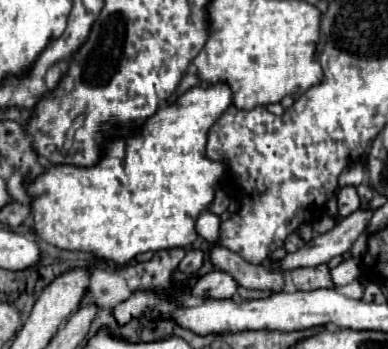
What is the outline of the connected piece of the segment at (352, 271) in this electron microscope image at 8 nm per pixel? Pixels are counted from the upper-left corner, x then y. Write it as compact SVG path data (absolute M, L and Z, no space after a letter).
M346 258L342 264L330 270L330 278L336 288L350 284L356 276L360 276L360 260L358 258Z

